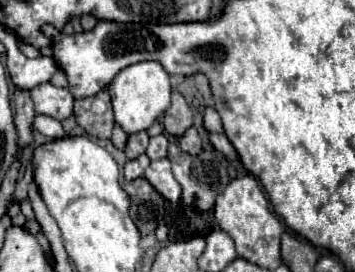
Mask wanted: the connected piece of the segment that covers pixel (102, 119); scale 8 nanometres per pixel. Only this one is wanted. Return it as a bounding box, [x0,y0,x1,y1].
[73,91,115,139]

